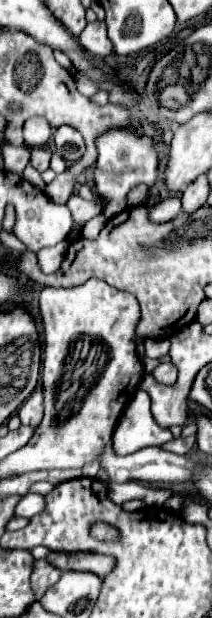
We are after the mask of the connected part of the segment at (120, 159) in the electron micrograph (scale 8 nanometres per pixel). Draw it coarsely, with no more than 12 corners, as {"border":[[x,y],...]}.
{"border":[[109,130],[96,139],[94,188],[102,214],[158,178],[148,136]]}

